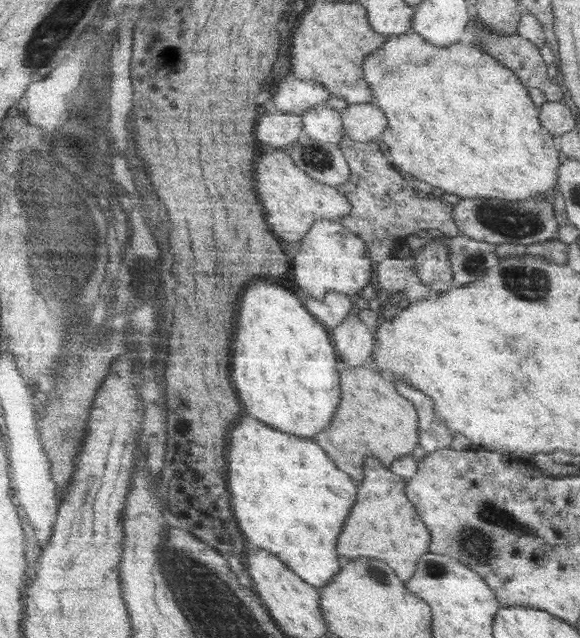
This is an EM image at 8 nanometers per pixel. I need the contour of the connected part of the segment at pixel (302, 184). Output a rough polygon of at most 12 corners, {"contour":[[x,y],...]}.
{"contour":[[287,150],[259,161],[258,192],[272,230],[299,244],[318,221],[354,211]]}

